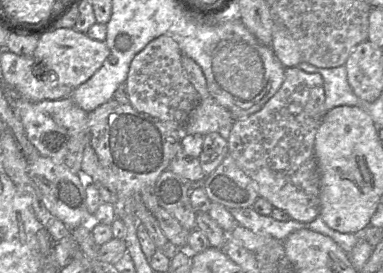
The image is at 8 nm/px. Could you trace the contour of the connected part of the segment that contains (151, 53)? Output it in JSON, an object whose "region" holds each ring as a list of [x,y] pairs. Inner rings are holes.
{"region":[[[162,35],[135,55],[126,85],[130,104],[137,111],[183,128],[200,98],[185,74],[181,58],[182,53],[176,40],[169,35]]]}

